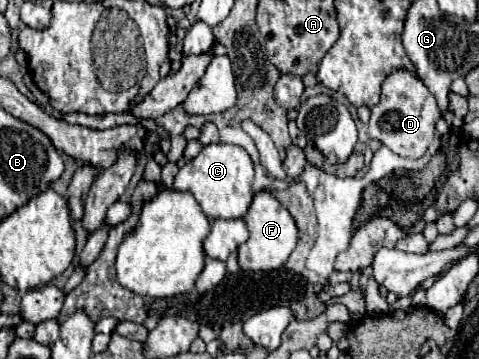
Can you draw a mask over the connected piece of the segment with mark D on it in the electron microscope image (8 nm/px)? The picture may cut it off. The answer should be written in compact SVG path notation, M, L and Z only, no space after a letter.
M396 70L382 84L380 102L372 108L372 116L368 122L368 136L380 140L398 156L420 158L432 144L434 126L438 120L440 110L430 90L412 72Z

